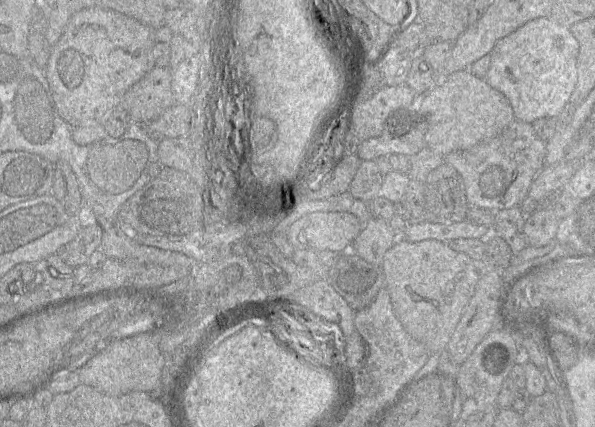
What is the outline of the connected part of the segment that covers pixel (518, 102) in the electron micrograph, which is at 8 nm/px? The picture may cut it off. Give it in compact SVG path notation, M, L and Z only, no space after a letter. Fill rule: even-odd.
M550 16L539 17L496 42L485 80L507 98L515 119L531 124L539 118L558 117L577 84L578 55L579 42L568 27Z

